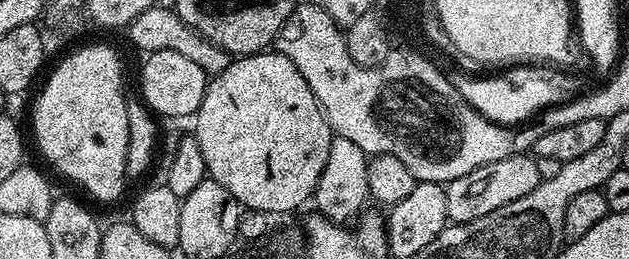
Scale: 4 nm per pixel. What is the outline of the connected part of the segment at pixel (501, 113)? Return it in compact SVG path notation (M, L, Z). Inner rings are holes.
M515 66L504 71L507 72L505 74L489 78L474 79L457 70L448 71L446 76L460 96L488 120L495 121L496 124L519 124L556 103L559 97L572 99L578 93L575 79L555 74L549 68L546 68L547 70L541 68L544 67Z

